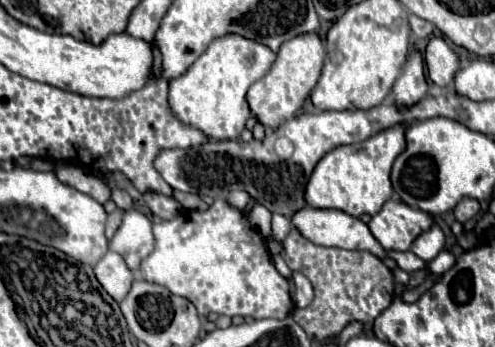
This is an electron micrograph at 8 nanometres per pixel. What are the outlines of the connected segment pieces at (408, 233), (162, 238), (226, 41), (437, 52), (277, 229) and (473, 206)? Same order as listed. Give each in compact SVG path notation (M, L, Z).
M391 197L377 215L373 215L369 229L373 237L387 251L407 251L411 243L431 227L433 217L425 211L407 207L397 197Z
M217 199L207 211L187 211L171 221L155 221L153 235L155 249L141 261L141 277L189 299L201 319L207 313L253 319L291 315L289 279L275 269L265 239L251 227L245 213L229 207L223 199Z
M231 33L225 37L213 39L207 51L187 69L187 73L183 73L181 77L169 83L169 105L183 123L201 129L209 139L237 139L245 129L247 119L251 117L247 91L255 81L259 81L269 71L273 61L275 61L275 53L267 45L255 43L251 39L243 39L241 35Z
M433 37L425 51L425 65L427 65L427 77L435 85L443 87L453 81L453 75L459 69L459 59L441 37Z
M273 215L273 219L271 219L271 235L273 235L273 239L283 241L289 231L291 231L291 221L287 217L283 217L283 215Z
M461 199L459 203L457 203L457 207L455 207L455 219L459 221L459 223L465 223L465 221L469 221L473 215L477 215L479 213L479 201L475 201L475 199Z

